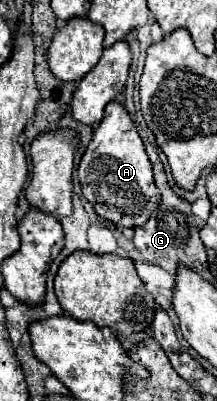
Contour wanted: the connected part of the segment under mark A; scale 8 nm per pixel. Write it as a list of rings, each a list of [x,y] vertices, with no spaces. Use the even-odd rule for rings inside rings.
[[[116,101],[108,103],[104,119],[94,129],[92,141],[78,165],[78,179],[82,193],[92,203],[96,215],[118,227],[144,225],[160,205],[160,191],[152,179],[150,159],[124,105]]]

